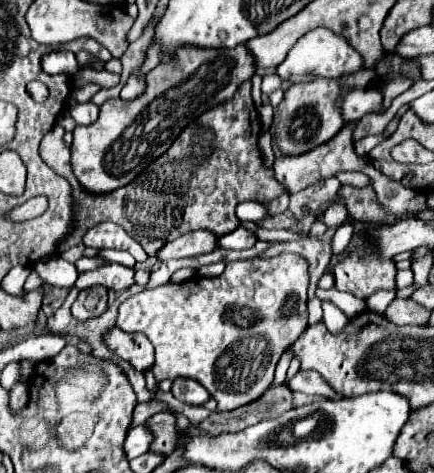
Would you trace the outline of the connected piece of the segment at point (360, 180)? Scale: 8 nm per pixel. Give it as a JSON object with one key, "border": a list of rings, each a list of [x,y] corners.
{"border":[[[339,172],[337,174],[339,180],[345,180],[345,184],[351,184],[351,186],[359,186],[359,188],[365,188],[365,186],[371,186],[371,178],[365,176],[363,172]]]}

